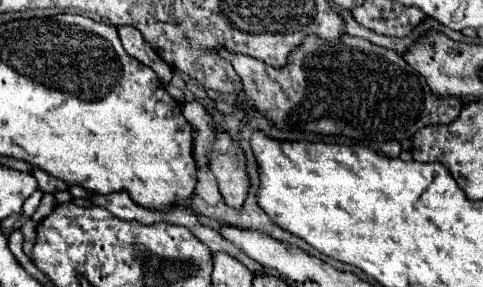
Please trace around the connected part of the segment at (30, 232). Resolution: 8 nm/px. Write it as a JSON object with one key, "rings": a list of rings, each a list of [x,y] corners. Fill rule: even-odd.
{"rings":[[[28,218],[28,220],[26,220],[24,224],[22,224],[20,232],[24,234],[24,246],[22,246],[24,254],[26,254],[26,256],[32,256],[30,252],[32,252],[32,246],[34,246],[34,240],[36,240],[36,222],[34,222],[32,218]]]}

